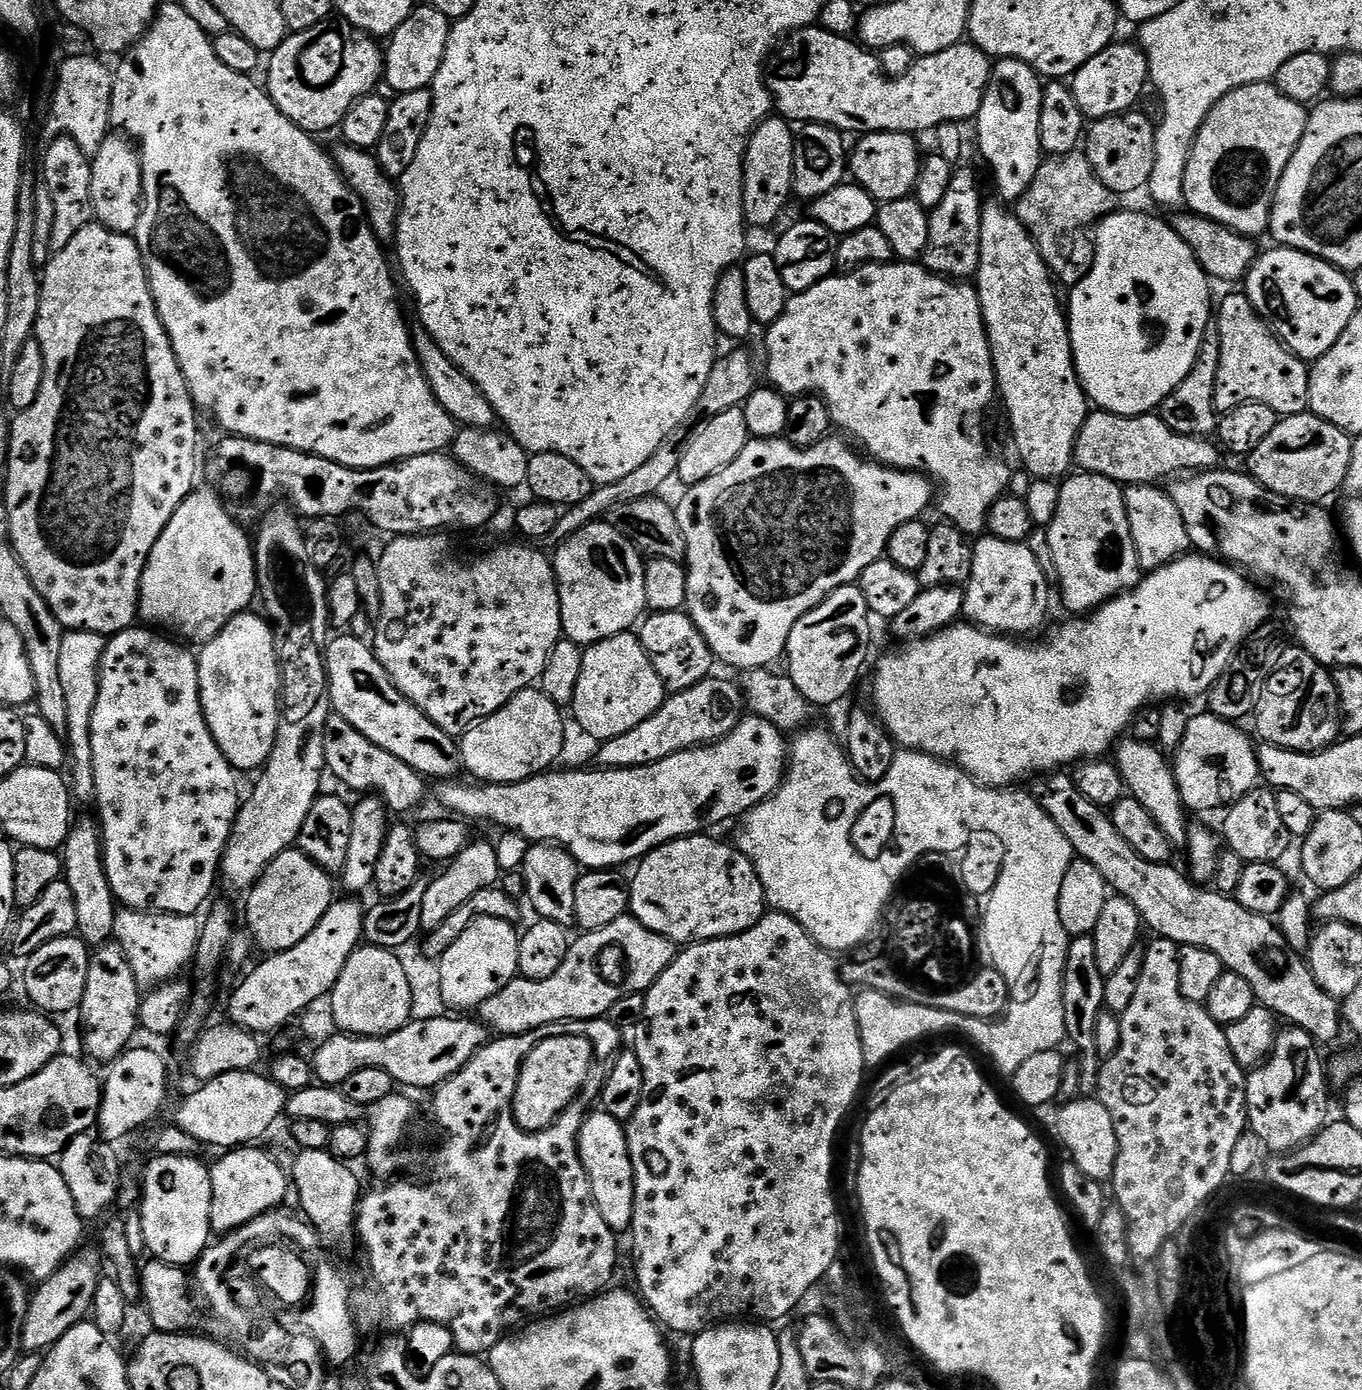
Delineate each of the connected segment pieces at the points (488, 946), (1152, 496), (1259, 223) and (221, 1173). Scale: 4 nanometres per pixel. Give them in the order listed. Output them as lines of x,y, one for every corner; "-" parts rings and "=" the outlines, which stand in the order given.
478,918
462,930
458,942
446,950
438,961
440,967
440,1000
445,1009
456,1014
468,1014
471,1010
479,1010
486,1001
494,998
498,990
502,990
514,979
517,979
518,946
521,933
516,932
517,925
502,918
=
1129,484
1124,488
1126,514
1130,522
1130,538
1134,538
1134,550
1138,554
1141,573
1147,574
1170,562
1187,557
1192,548
1190,534
1186,534
1186,522
1174,506
1174,498
1163,487
1155,484
=
1272,82
1242,86
1226,94
1210,110
1188,155
1184,179
1187,211
1218,222
1239,236
1265,235
1278,182
1302,142
1308,113
1305,105
1286,98
=
245,1146
228,1150
215,1165
211,1165
212,1174
212,1231
227,1234
236,1228
246,1226
252,1219
279,1209
288,1199
290,1178
272,1156
267,1156
260,1146

